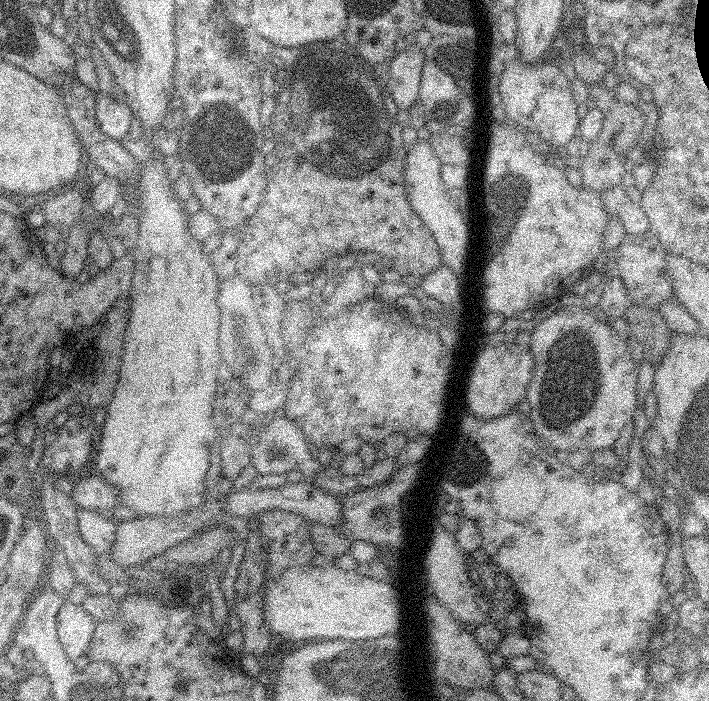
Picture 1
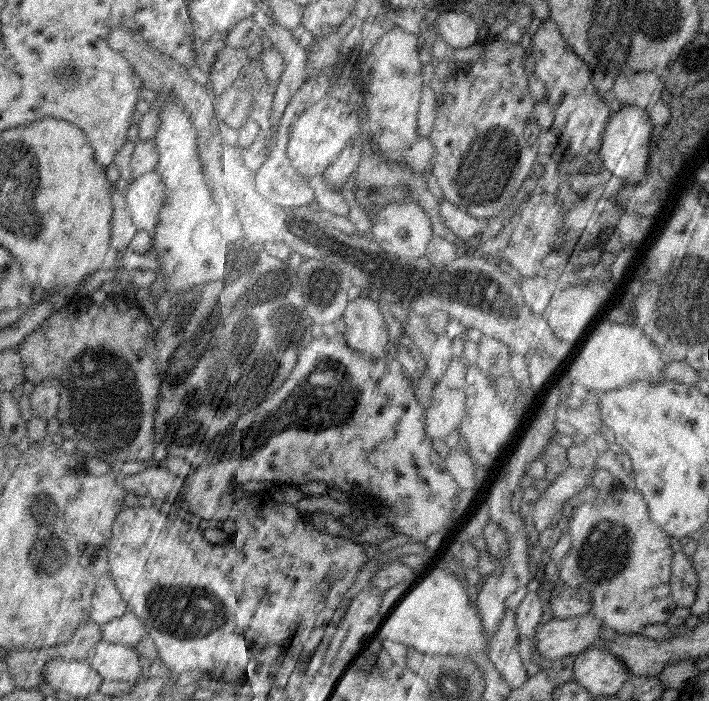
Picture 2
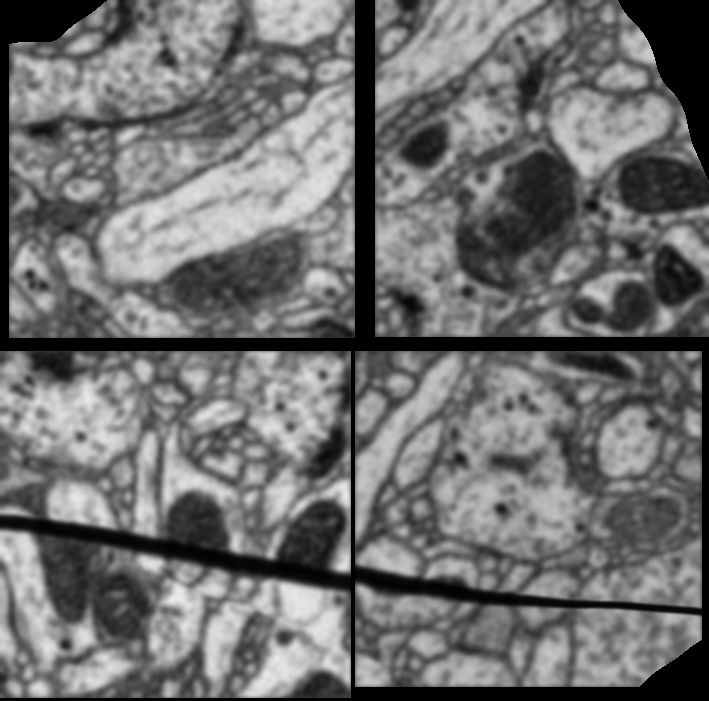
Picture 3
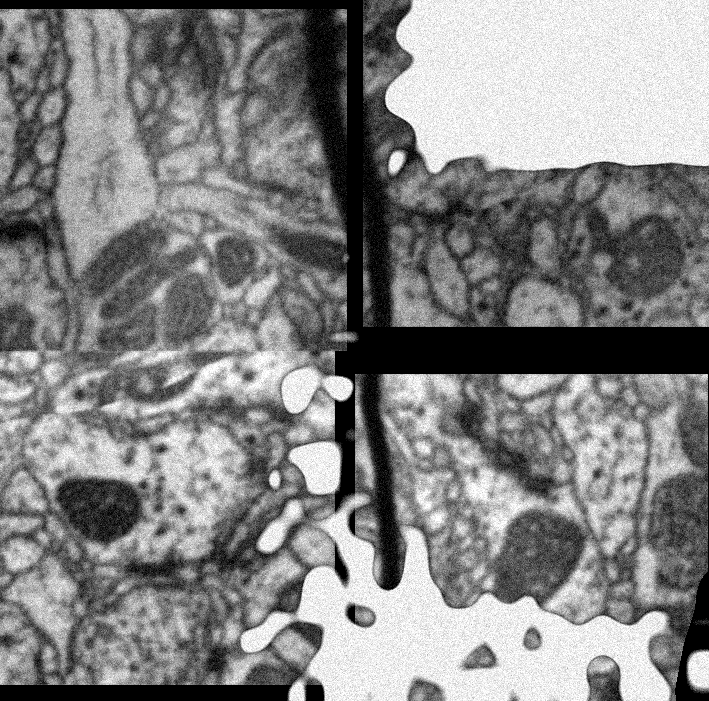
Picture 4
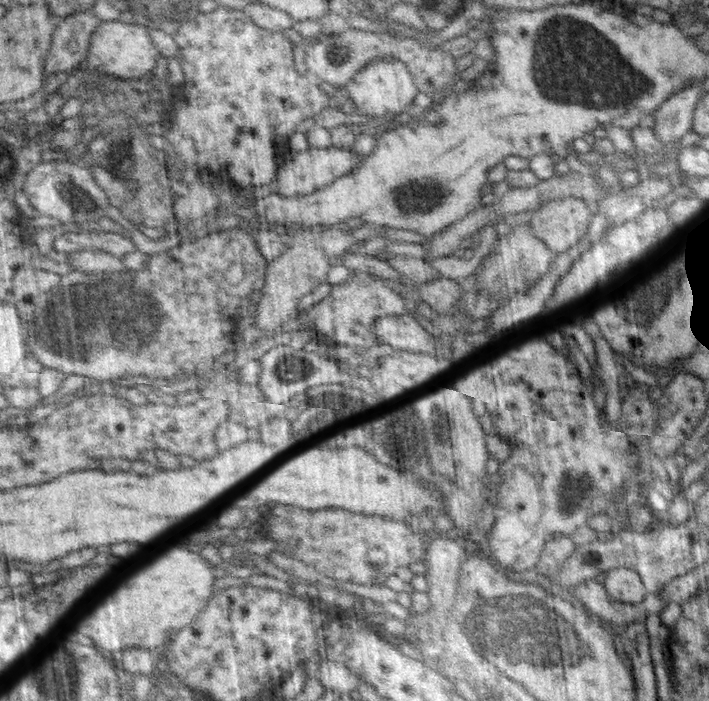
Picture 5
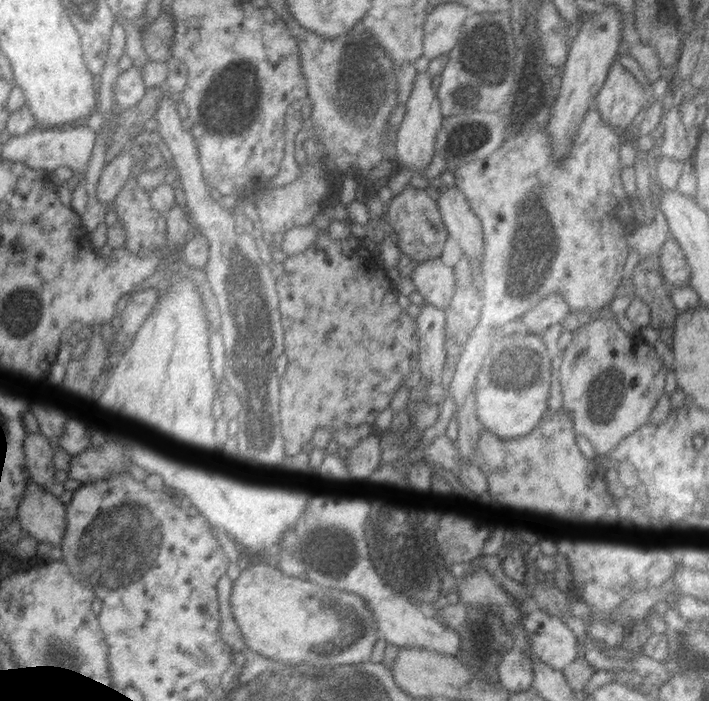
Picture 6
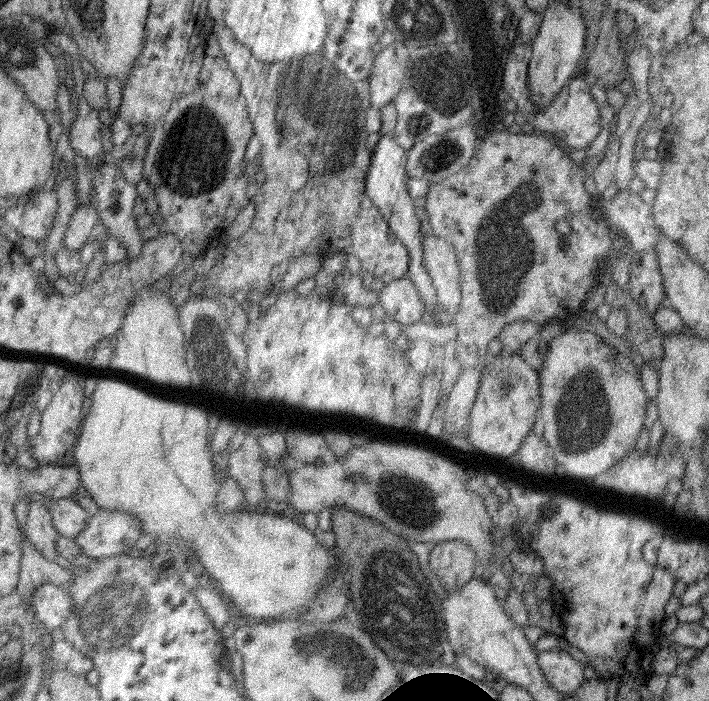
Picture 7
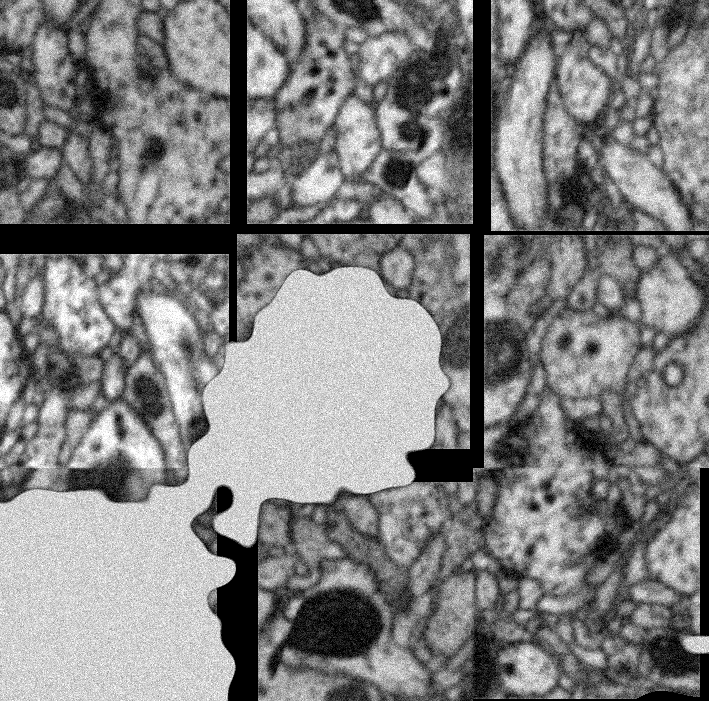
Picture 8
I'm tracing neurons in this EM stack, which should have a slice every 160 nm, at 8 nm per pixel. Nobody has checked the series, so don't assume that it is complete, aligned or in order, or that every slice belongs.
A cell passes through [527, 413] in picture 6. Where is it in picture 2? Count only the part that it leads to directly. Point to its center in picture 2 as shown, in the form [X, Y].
[602, 356]

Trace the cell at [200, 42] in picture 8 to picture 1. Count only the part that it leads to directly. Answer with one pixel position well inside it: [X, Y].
[307, 6]

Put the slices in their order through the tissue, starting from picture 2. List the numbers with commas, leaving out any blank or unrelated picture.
2, 4, 5, 3, 1, 7, 6, 8

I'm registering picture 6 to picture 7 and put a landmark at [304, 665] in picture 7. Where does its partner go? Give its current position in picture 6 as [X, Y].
[310, 614]

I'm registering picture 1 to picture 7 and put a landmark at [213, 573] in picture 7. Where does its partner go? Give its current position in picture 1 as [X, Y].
[225, 597]

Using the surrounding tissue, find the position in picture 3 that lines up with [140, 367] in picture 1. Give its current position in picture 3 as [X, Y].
[184, 197]

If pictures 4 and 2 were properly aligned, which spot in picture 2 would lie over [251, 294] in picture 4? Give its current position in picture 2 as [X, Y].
[333, 322]

